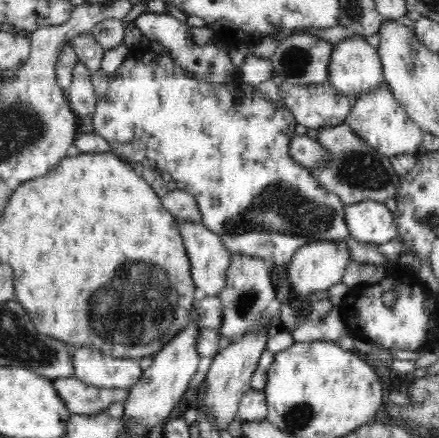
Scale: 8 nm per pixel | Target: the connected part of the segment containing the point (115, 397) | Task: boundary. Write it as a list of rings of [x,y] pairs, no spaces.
[[[78,377],[52,379],[60,399],[71,414],[100,414],[113,402],[125,402],[129,389],[100,388],[82,382]]]

